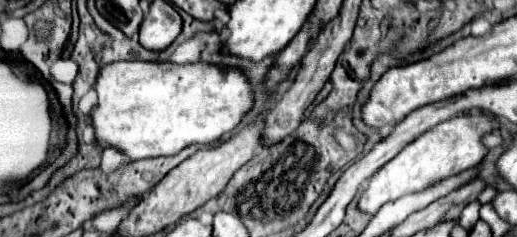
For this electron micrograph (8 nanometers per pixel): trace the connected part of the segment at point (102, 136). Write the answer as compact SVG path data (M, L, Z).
M112 62L102 66L94 84L98 104L90 114L94 138L100 148L116 148L130 160L174 156L190 144L210 144L234 130L240 118L252 108L252 88L236 68L214 64L160 64L160 62Z

